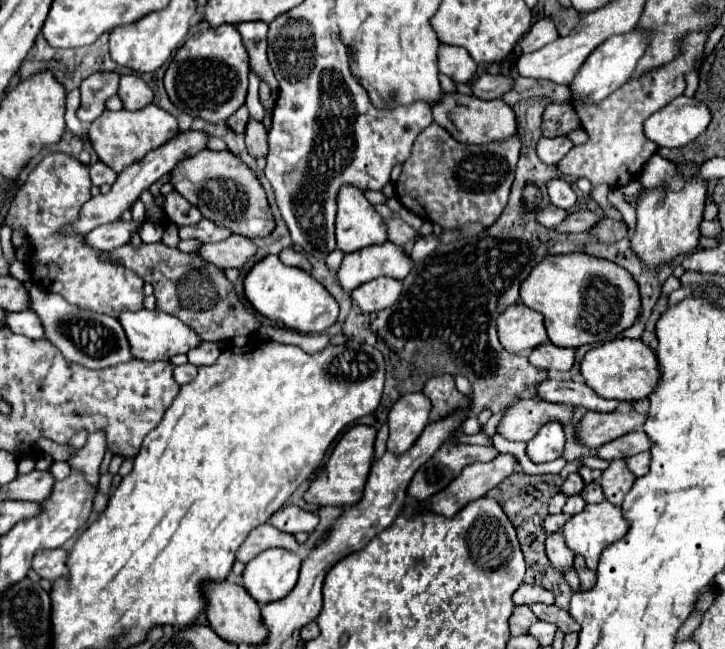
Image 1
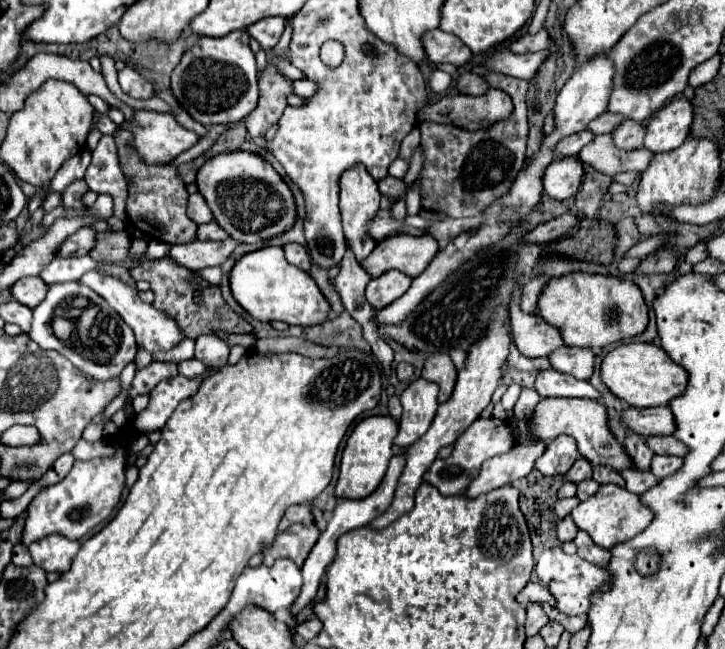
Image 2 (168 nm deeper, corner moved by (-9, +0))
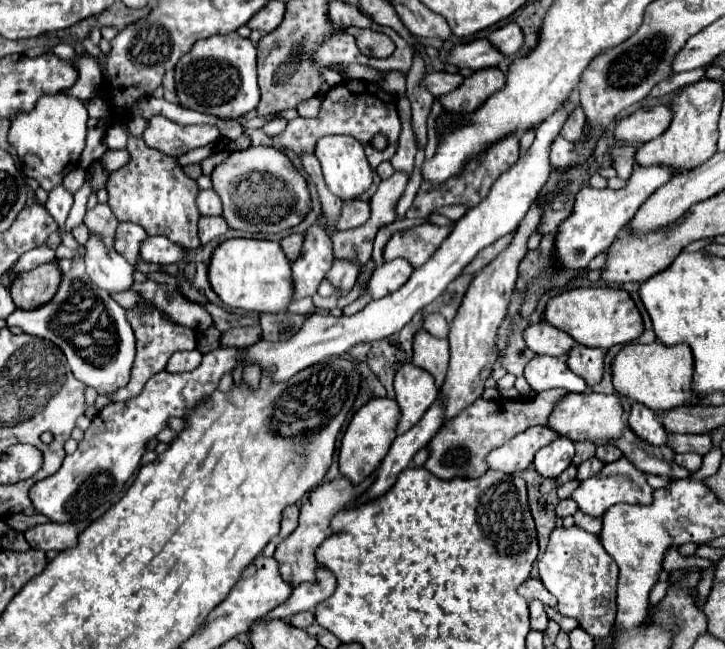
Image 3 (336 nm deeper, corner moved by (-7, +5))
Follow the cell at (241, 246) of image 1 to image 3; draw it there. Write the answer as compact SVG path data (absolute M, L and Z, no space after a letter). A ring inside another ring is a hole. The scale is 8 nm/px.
M146 237L140 243L140 257L144 261L150 263L158 263L158 265L170 265L170 263L180 263L186 259L184 249L180 249L178 245L174 245L170 239L166 237Z

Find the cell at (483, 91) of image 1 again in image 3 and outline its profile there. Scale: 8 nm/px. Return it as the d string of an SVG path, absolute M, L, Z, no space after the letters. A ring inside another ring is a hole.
M424 73L424 77L422 77L422 85L434 97L454 91L460 83L462 83L462 77L458 73Z

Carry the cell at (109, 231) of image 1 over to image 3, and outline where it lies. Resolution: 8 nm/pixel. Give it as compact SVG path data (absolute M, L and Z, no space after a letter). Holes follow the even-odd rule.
M40 245L28 253L24 253L24 257L20 257L20 261L16 261L16 265L12 267L12 273L14 277L18 277L20 273L24 271L30 271L30 269L36 269L38 265L44 265L44 263L50 263L56 259L56 253L54 249L46 247L46 245Z

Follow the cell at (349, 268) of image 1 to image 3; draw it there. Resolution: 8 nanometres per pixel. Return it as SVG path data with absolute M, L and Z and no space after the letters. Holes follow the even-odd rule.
M430 223L398 231L390 237L384 249L384 259L392 261L396 257L404 257L414 267L420 267L428 261L428 257L432 257L432 253L440 247L450 231L450 227L438 227Z

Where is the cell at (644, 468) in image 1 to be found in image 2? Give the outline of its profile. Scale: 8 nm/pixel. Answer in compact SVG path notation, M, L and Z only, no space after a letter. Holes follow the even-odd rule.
M656 454L652 458L650 472L660 480L660 478L666 478L666 476L674 474L680 466L682 466L682 458L678 458L678 456L658 456Z

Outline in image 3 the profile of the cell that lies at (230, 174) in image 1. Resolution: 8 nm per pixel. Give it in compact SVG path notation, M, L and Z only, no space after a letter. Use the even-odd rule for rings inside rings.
M248 147L244 151L232 153L222 165L214 169L212 183L224 205L224 219L232 229L246 233L280 233L296 227L310 213L312 199L304 175L296 171L292 161L282 151L274 147Z

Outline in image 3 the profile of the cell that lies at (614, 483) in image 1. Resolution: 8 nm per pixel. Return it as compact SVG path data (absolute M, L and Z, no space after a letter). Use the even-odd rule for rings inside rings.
M634 403L632 411L630 411L630 419L628 419L632 431L646 439L652 445L664 445L668 441L668 431L664 429L664 425L658 421L658 413L648 409L642 403Z

